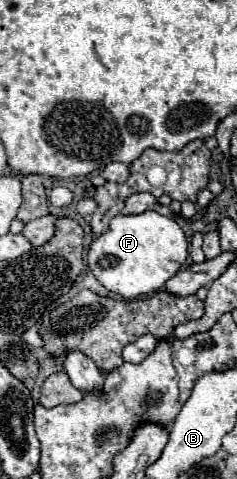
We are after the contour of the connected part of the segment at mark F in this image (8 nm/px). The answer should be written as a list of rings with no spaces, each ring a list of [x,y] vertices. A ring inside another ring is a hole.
[[[147,211],[113,217],[109,229],[91,243],[87,263],[103,287],[125,299],[135,299],[159,291],[181,269],[187,255],[189,243],[177,221],[157,211]]]

